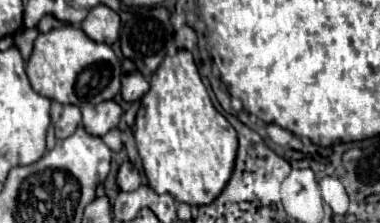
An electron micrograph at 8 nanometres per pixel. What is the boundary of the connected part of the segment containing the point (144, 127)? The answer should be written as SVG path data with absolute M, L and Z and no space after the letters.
M181 49L177 55L165 57L149 82L150 89L141 99L135 121L135 141L149 187L155 193L171 193L187 205L213 203L225 189L235 167L235 129L213 107L189 51Z

